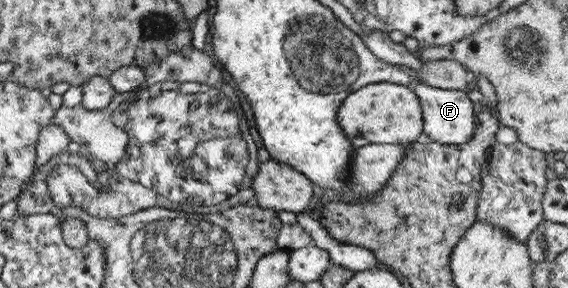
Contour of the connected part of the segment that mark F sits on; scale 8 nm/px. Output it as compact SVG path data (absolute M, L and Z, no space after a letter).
M419 81L411 84L411 90L415 92L421 117L423 118L422 133L431 142L439 142L459 146L467 143L475 133L475 117L473 117L473 103L463 90L437 89L433 86L423 85Z

